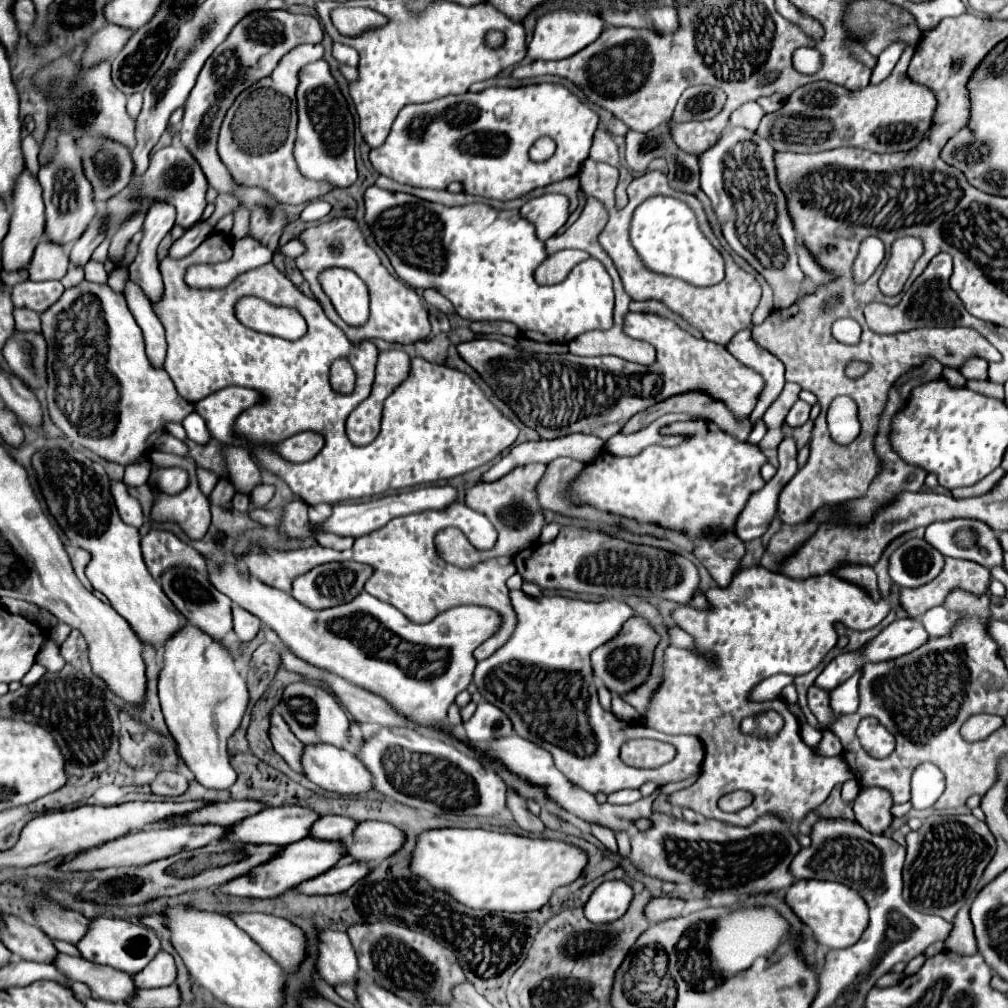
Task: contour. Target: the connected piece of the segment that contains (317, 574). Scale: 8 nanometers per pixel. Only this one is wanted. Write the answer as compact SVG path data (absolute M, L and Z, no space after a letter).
M347 560L347 562L329 562L323 566L313 568L311 572L299 576L293 582L293 590L291 594L303 602L309 604L309 608L321 610L321 608L331 608L331 606L339 606L345 602L351 602L355 596L359 596L363 592L363 586L367 582L367 578L373 574L373 568L369 564L361 564L355 560Z

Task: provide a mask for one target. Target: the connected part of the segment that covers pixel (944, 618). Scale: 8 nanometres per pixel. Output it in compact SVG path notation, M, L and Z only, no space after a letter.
M935 606L921 616L921 622L925 622L925 630L929 632L931 638L945 636L951 630L951 624L955 624L957 620L959 620L959 614L949 612L943 606Z

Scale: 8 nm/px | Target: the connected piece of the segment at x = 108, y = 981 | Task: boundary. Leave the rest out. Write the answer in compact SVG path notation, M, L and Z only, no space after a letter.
M59 954L55 962L61 974L69 980L85 982L97 998L109 1002L125 1002L135 996L135 982L133 976L111 966L101 966L83 958L73 958L67 954Z

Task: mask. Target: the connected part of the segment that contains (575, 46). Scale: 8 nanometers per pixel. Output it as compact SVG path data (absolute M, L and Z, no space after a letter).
M557 10L541 16L535 26L533 40L527 44L527 56L531 60L561 60L569 58L575 52L583 50L587 44L597 40L601 34L603 20L589 12L571 12L571 10Z

